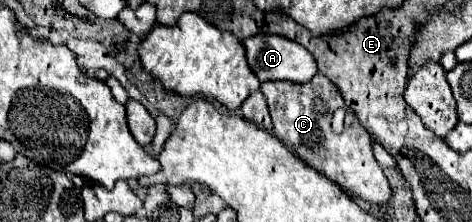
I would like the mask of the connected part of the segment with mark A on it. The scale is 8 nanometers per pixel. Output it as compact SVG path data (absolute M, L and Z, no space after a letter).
M255 35L255 37L247 37L245 41L241 41L245 47L245 55L247 55L247 63L249 69L259 77L259 81L293 81L293 83L307 83L315 73L317 73L317 65L313 55L309 55L309 51L305 51L305 47L301 47L295 41L289 41L281 35Z

